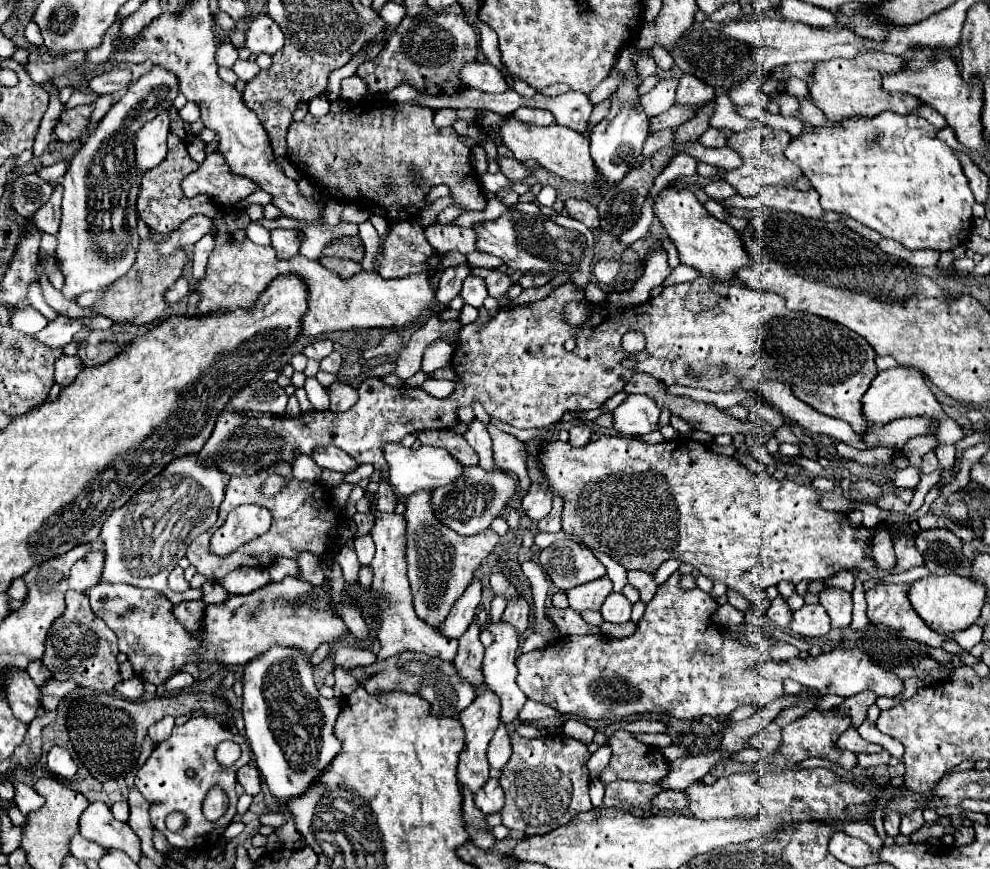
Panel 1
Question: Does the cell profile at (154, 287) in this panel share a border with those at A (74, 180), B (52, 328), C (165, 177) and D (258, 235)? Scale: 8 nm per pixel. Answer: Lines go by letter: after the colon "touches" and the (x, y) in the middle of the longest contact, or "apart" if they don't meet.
A: touches (128, 270)
B: touches (107, 317)
C: touches (157, 234)
D: apart

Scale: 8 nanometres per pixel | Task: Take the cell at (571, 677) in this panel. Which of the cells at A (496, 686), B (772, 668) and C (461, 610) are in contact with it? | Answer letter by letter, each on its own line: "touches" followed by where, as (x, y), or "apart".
A: touches (516, 677)
B: touches (771, 659)
C: apart

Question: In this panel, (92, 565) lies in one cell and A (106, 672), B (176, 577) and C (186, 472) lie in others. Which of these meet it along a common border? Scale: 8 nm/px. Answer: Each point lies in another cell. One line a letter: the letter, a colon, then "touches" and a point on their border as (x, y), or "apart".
A: touches (77, 591)
B: apart
C: touches (103, 565)

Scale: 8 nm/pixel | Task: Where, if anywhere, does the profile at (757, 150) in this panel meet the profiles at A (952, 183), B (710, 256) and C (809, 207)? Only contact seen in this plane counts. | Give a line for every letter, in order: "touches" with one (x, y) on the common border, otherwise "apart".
A: touches (790, 160)
B: apart
C: touches (761, 189)

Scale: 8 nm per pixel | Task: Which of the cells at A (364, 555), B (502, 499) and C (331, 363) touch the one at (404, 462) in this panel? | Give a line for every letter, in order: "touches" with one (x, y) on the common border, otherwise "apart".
A: apart
B: touches (451, 482)
C: apart

